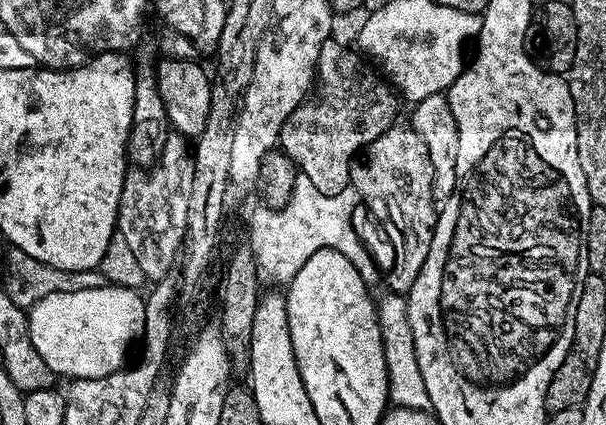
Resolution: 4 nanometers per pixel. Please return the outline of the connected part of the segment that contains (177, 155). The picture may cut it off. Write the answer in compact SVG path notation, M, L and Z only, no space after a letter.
M171 132L156 166L151 169L129 168L117 205L117 234L131 248L146 279L154 283L171 274L170 269L173 265L175 268L186 236L194 156L185 140L187 138L181 132Z

